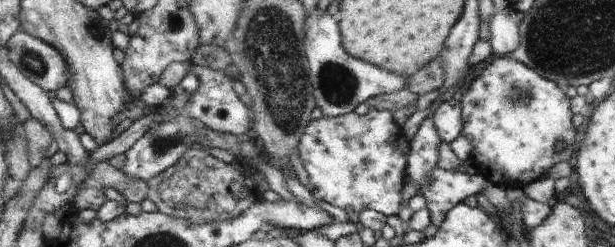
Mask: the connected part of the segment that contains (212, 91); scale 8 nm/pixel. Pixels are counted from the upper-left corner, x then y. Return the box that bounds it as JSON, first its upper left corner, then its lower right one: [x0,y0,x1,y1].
[183,61,252,137]

